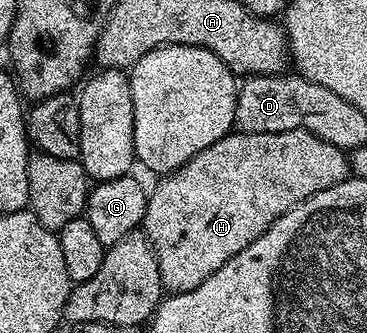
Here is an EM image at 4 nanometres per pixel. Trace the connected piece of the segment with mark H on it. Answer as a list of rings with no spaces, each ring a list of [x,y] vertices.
[[[305,130],[273,134],[230,132],[222,140],[210,144],[210,148],[202,148],[202,152],[182,168],[163,175],[157,181],[160,183],[151,187],[148,196],[142,229],[158,256],[158,272],[165,291],[181,294],[198,288],[198,284],[214,276],[226,260],[254,244],[274,220],[286,216],[290,208],[302,204],[310,196],[334,188],[334,184],[344,181],[349,174],[348,154]]]

